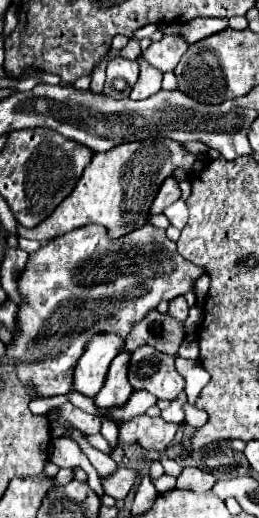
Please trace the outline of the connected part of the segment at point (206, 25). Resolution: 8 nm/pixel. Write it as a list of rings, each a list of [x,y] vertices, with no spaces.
[[[195,18],[183,24],[183,38],[193,44],[227,28],[227,18]]]

